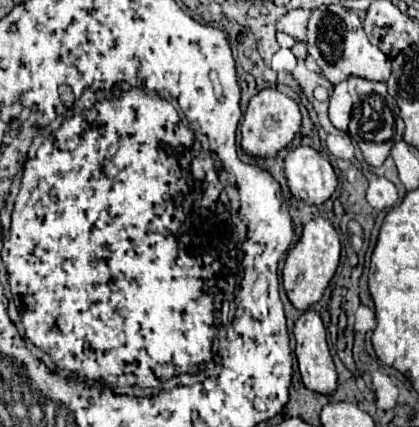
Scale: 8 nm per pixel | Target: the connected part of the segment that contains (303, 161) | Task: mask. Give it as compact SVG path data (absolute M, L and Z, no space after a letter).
M297 147L285 157L285 177L289 191L295 199L305 201L307 205L325 203L337 189L337 175L327 157L321 157L313 147Z

